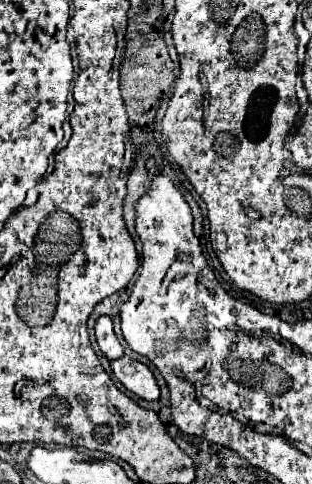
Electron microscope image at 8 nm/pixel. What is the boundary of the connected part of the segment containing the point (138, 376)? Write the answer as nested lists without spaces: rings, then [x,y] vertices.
[[[121,357],[111,361],[111,369],[115,377],[125,385],[127,391],[135,393],[141,399],[155,401],[159,399],[159,387],[151,373],[151,369],[139,361],[131,361],[129,357]]]

